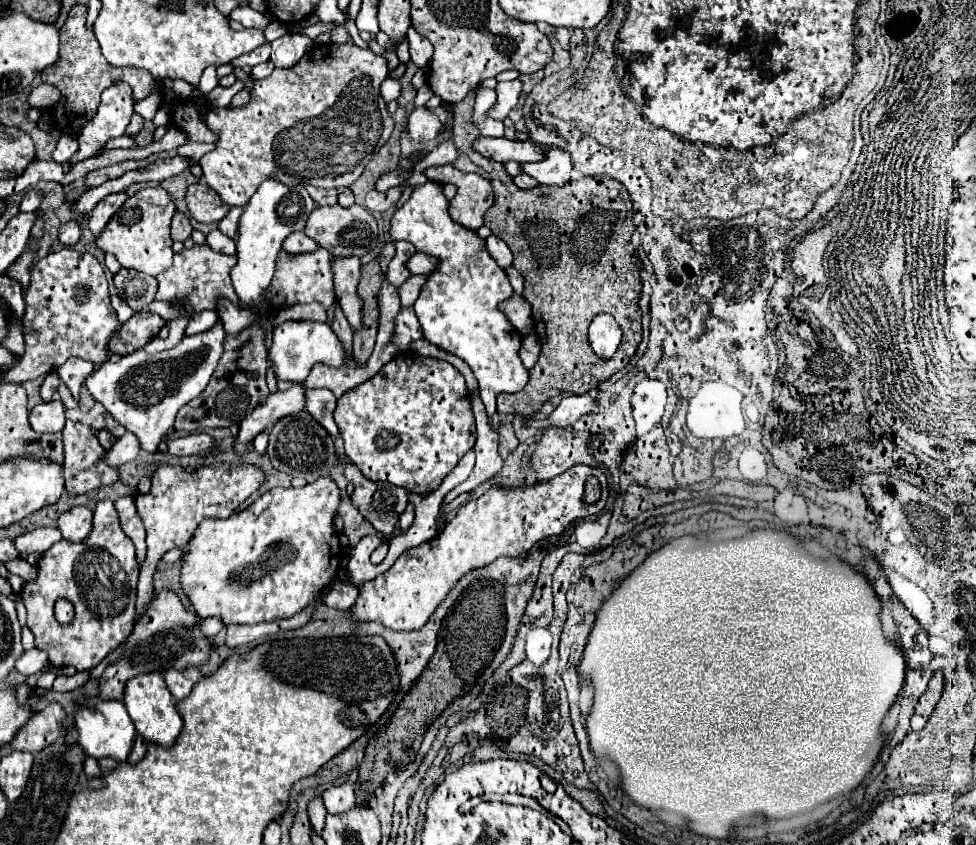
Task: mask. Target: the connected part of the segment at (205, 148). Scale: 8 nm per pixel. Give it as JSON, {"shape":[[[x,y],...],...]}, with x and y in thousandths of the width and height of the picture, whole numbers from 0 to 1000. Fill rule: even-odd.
{"shape":[[[193,168],[193,170],[186,170],[180,175],[181,182],[189,185],[195,189],[195,194],[201,194],[205,189],[207,182],[217,179],[220,175],[220,170],[199,170],[199,168]]]}

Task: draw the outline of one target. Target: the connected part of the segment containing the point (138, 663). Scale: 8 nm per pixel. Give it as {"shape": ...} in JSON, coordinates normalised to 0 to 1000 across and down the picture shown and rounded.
{"shape":[[[158,698],[154,720],[150,720],[150,724],[139,734],[137,746],[129,757],[129,772],[125,772],[125,776],[117,786],[109,788],[107,798],[102,800],[100,826],[125,828],[129,807],[135,805],[135,800],[150,795],[170,798],[174,791],[182,791],[186,795],[193,791],[203,791],[203,786],[211,786],[211,776],[215,776],[219,760],[217,755],[207,750],[203,736],[205,729],[193,724],[178,698]]]}

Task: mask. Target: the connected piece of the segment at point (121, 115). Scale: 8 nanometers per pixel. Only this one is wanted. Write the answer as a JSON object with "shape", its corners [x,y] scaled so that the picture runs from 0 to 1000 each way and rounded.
{"shape":[[[121,97],[109,104],[105,109],[105,121],[100,125],[98,137],[90,142],[80,159],[82,175],[72,187],[72,194],[76,196],[78,192],[100,185],[111,166],[127,161],[137,135],[135,125],[135,104],[129,97]]]}

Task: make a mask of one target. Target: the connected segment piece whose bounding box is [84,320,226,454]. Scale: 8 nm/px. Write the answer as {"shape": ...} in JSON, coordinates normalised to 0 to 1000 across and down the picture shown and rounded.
{"shape":[[[223,379],[211,393],[189,398],[186,405],[174,414],[162,419],[139,414],[121,426],[115,421],[86,450],[88,459],[94,471],[102,476],[131,511],[141,516],[145,533],[158,537],[166,518],[176,507],[180,488],[211,459],[227,421],[230,398],[232,393]]]}

